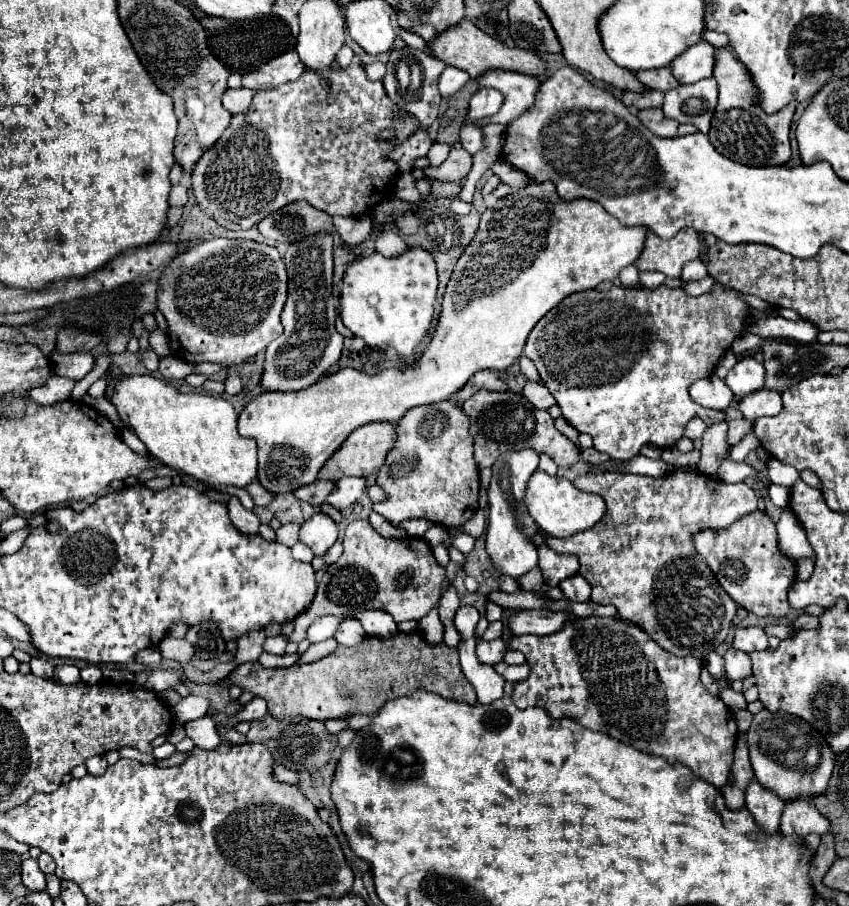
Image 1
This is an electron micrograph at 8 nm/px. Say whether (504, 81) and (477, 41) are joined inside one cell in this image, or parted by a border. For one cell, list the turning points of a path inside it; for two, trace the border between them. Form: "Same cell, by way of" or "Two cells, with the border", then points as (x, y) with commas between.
Two cells, with the border (476, 79), (477, 77), (482, 76), (484, 72), (490, 70), (509, 70), (512, 72), (517, 72), (520, 74), (524, 73), (525, 75), (535, 77)

